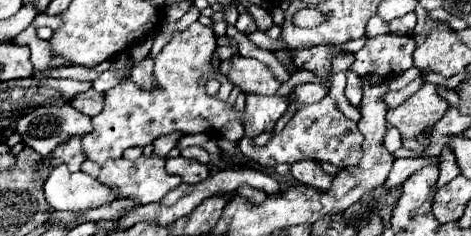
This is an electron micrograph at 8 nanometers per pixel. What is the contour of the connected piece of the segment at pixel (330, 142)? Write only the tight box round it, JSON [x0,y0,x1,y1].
[238,96,362,168]

